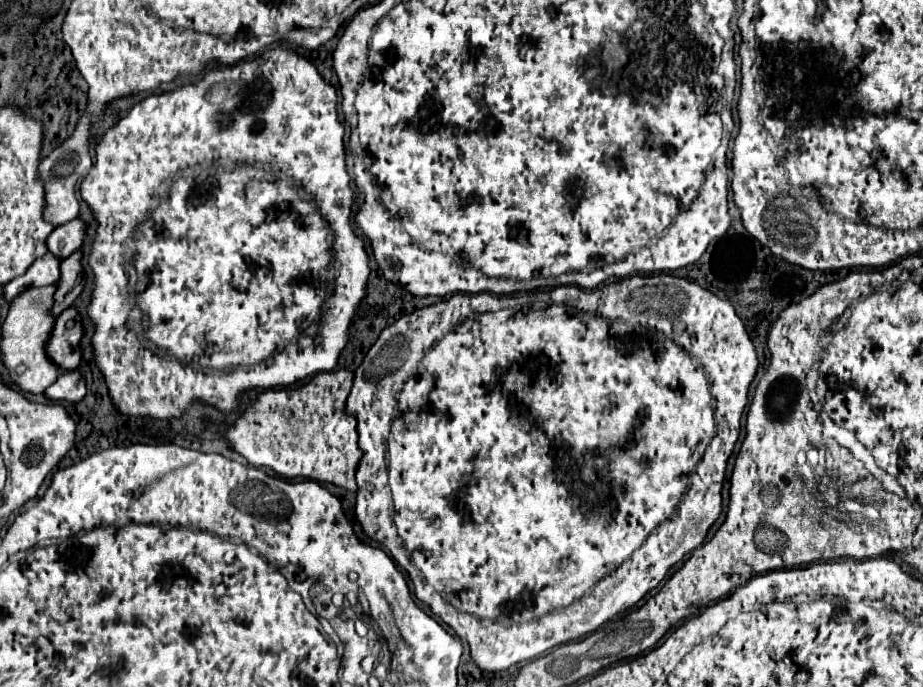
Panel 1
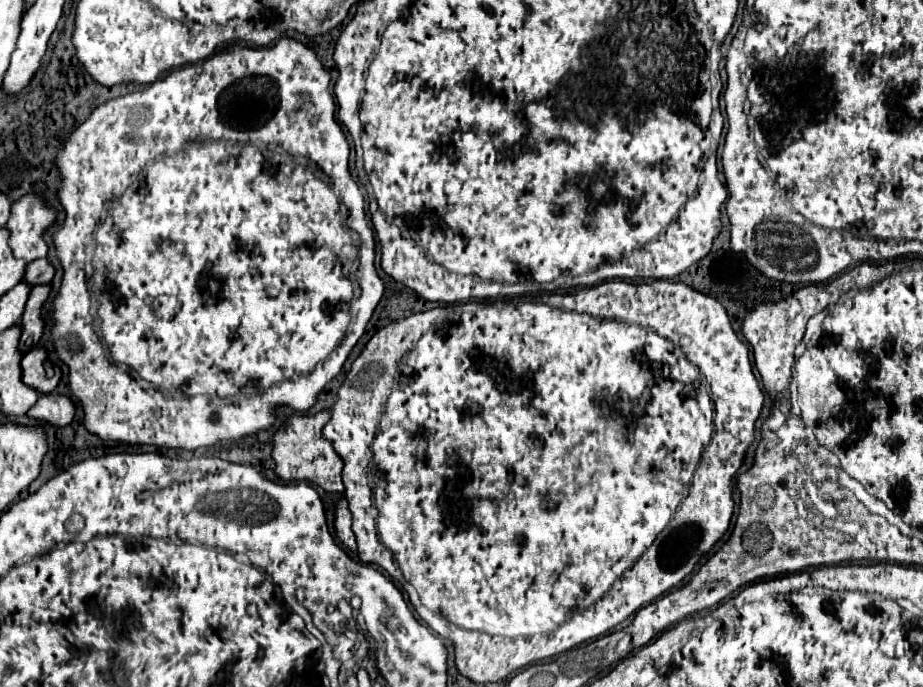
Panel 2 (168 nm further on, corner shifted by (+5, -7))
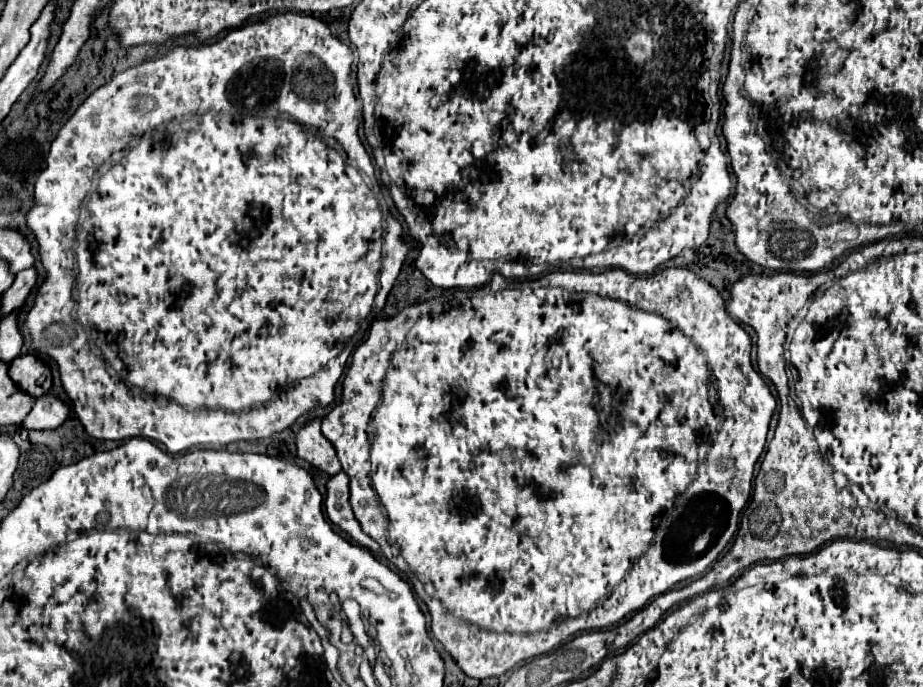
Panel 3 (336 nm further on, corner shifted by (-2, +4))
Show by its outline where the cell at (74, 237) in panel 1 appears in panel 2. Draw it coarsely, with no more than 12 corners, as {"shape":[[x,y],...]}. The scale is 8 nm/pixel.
{"shape":[[48,258],[32,260],[26,268],[26,282],[48,284],[56,270]]}

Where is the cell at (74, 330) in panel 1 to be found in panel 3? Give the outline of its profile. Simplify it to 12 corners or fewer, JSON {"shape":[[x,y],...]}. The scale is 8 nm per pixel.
{"shape":[[33,355],[9,363],[9,377],[31,397],[51,387],[49,367]]}

